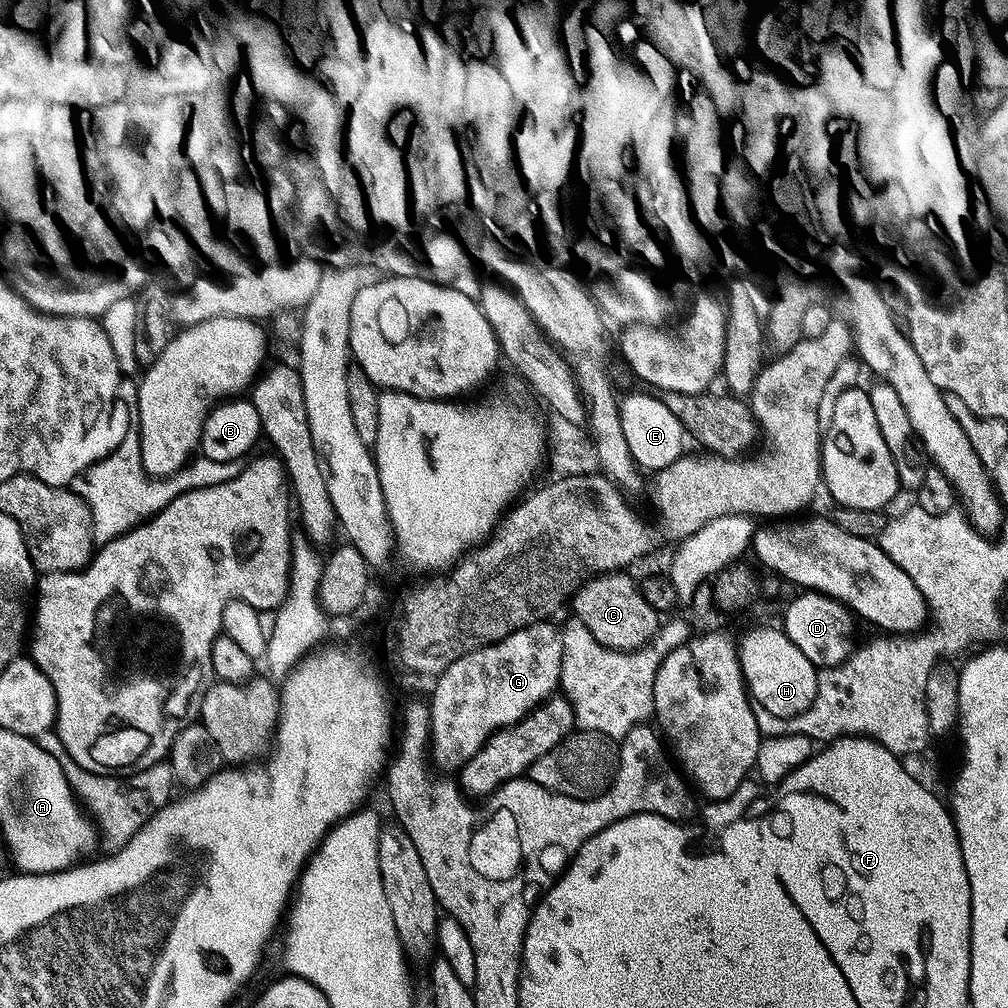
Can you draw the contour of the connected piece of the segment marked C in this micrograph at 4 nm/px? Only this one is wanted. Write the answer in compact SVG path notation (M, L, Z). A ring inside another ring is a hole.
M627 571L601 572L585 579L570 597L571 615L594 634L602 646L617 648L619 652L633 652L648 644L658 635L662 623L661 613L646 602L640 593L640 585L628 577Z

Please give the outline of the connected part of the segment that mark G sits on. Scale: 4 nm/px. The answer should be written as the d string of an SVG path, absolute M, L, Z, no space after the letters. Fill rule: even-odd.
M552 622L531 624L485 648L474 650L458 662L454 662L439 675L433 684L432 698L428 700L431 726L429 728L430 760L435 769L455 773L489 738L498 730L509 728L543 704L560 688L560 667L562 666L561 629Z

